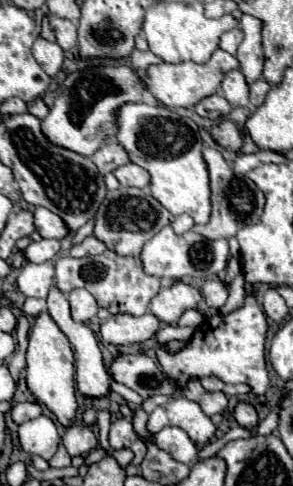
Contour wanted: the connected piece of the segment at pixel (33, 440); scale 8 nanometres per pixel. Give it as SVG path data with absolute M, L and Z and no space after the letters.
M44 415L22 423L18 427L18 439L26 453L40 455L46 461L56 453L60 443L60 435L54 421Z

